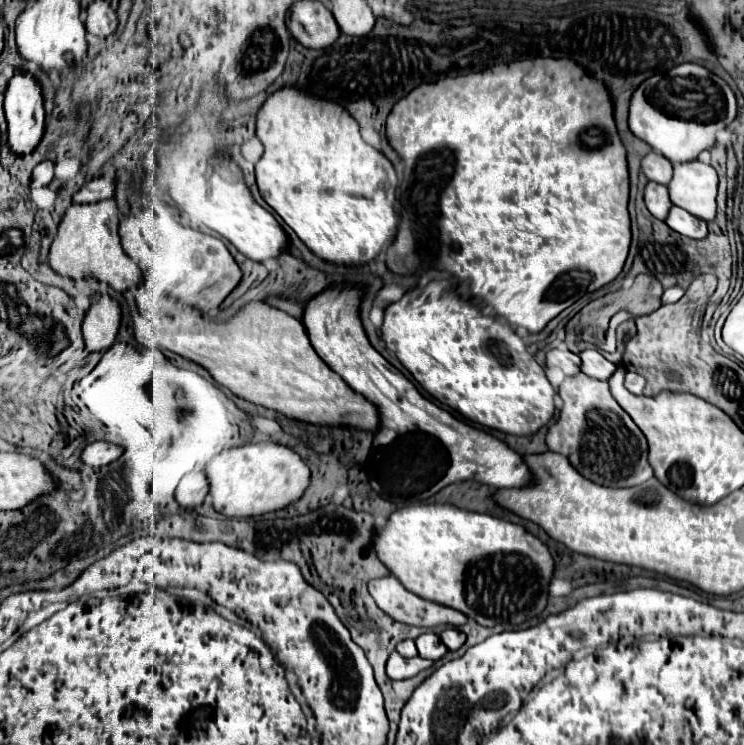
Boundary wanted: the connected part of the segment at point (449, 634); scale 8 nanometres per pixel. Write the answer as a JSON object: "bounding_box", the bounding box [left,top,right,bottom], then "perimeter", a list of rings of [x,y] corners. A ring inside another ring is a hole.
{"bounding_box":[440,628,466,650],"perimeter":[[[446,628],[446,630],[440,634],[440,638],[442,638],[442,642],[446,644],[448,650],[458,650],[458,648],[464,644],[464,640],[466,640],[464,632],[460,632],[458,628]]]}

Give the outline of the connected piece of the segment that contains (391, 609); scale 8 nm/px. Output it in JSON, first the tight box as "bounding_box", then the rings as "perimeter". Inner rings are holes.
{"bounding_box":[368,576,468,626],"perimeter":[[[396,576],[374,578],[368,582],[368,590],[376,600],[378,608],[390,614],[398,622],[406,622],[412,626],[438,626],[438,624],[452,624],[462,626],[468,622],[468,616],[460,610],[424,600],[410,590],[406,590]]]}

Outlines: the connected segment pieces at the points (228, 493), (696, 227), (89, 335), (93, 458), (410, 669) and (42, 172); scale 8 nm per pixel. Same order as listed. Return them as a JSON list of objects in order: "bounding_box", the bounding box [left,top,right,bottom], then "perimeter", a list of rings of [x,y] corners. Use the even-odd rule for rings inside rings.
[{"bounding_box":[204,442,310,518],"perimeter":[[[248,442],[236,448],[222,448],[204,468],[210,482],[210,498],[218,512],[230,518],[248,518],[280,510],[300,498],[310,480],[304,460],[288,446],[276,442]]]},{"bounding_box":[666,206,708,238],"perimeter":[[[672,206],[670,212],[668,212],[668,218],[666,218],[666,224],[676,230],[678,234],[682,236],[688,236],[688,238],[704,238],[708,234],[706,230],[706,222],[702,218],[696,218],[692,216],[690,212],[686,212],[684,208],[678,208],[678,206]]]},{"bounding_box":[82,294,120,352],"perimeter":[[[96,294],[82,324],[86,348],[90,352],[108,350],[110,344],[114,344],[116,340],[118,326],[120,326],[120,304],[108,294]]]},{"bounding_box":[80,440,122,466],"perimeter":[[[100,440],[100,442],[86,444],[82,448],[82,452],[80,452],[80,460],[86,466],[106,466],[106,464],[118,460],[120,454],[122,454],[122,448],[120,446]]]},{"bounding_box":[386,652,432,680],"perimeter":[[[394,652],[390,658],[388,658],[388,664],[386,664],[386,674],[392,678],[392,680],[406,680],[406,678],[412,678],[416,676],[418,672],[426,670],[432,666],[432,660],[424,660],[420,656],[416,658],[402,658],[398,652]]]},{"bounding_box":[32,160,54,188],"perimeter":[[[44,160],[38,164],[38,168],[34,168],[34,176],[32,176],[32,188],[40,188],[40,186],[48,186],[54,178],[54,162],[52,160]]]}]

